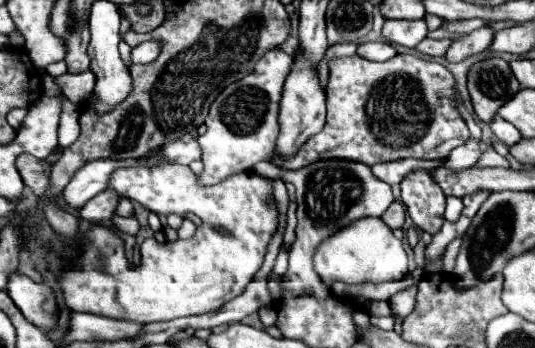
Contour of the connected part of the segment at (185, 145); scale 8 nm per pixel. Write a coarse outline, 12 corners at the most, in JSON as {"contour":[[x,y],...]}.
{"contour":[[197,140],[163,148],[169,162],[189,165],[201,158]]}

